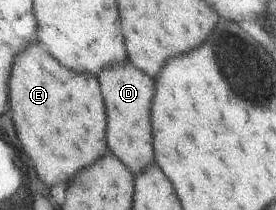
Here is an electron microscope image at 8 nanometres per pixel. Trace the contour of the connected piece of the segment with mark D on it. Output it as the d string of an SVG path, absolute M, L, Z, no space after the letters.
M130 62L122 66L110 66L106 72L100 72L102 92L106 92L106 108L110 108L110 132L106 132L106 140L110 140L110 150L116 156L126 160L126 166L140 172L152 162L152 126L150 126L150 106L154 98L154 80L144 72L134 68Z

